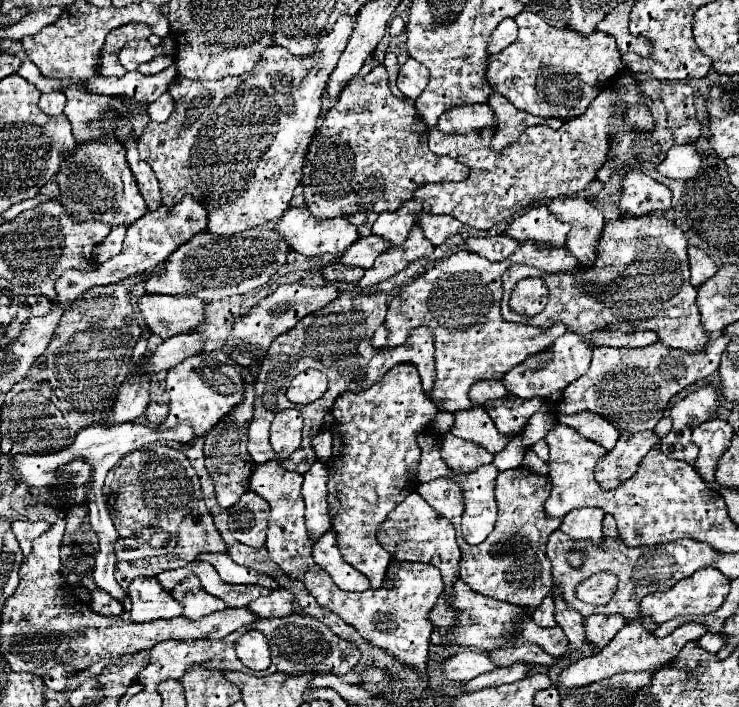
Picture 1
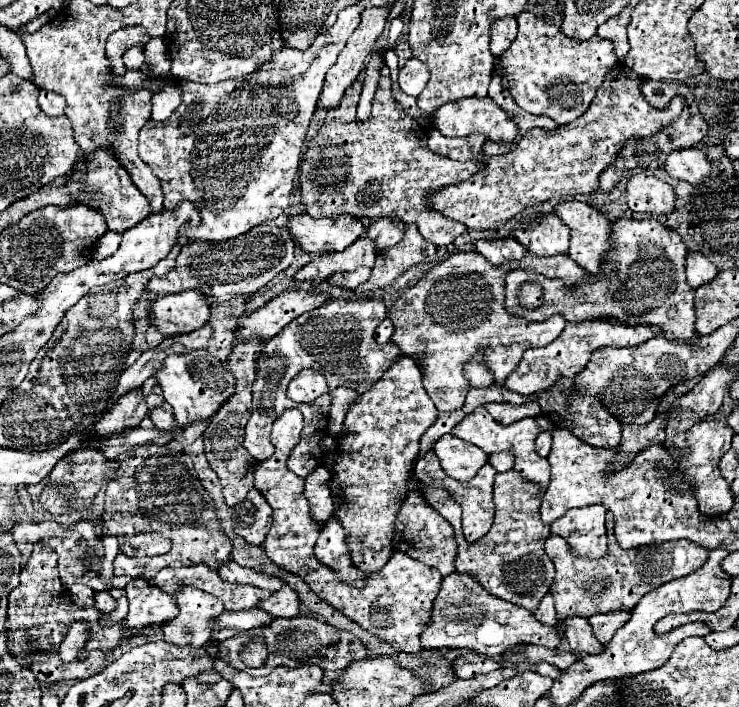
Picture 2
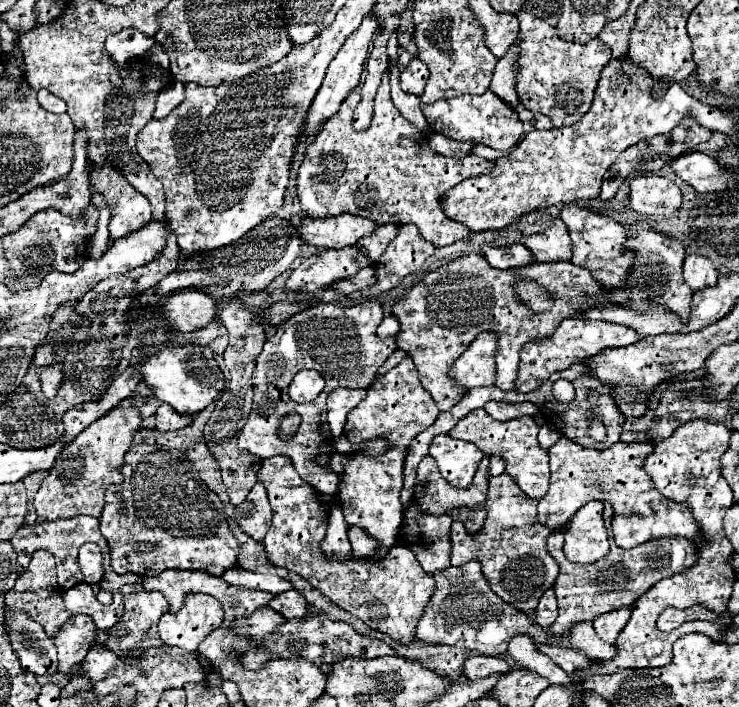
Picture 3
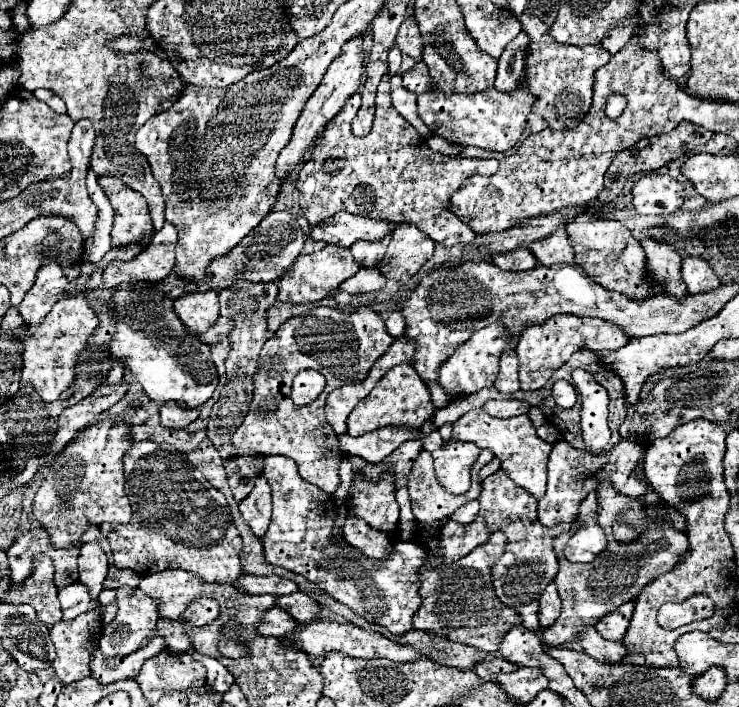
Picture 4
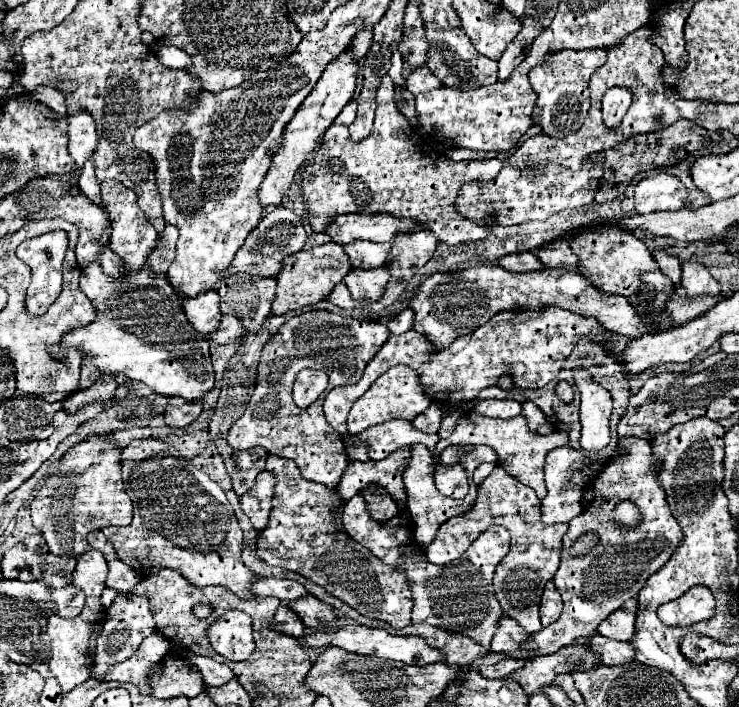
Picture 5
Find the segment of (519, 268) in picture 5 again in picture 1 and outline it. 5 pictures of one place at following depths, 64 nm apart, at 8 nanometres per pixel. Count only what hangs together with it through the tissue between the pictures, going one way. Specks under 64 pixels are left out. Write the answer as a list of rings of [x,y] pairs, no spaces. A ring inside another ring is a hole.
[[[504,234],[492,238],[468,238],[466,244],[474,254],[484,256],[488,260],[504,260],[518,248],[518,240]]]

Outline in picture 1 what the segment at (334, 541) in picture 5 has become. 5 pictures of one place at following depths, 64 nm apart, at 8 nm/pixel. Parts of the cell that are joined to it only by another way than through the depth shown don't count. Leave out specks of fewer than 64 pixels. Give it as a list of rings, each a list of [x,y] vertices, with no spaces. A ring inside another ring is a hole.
[[[282,410],[270,428],[270,444],[278,452],[278,456],[288,456],[300,446],[302,432],[302,414],[300,410]],[[278,460],[258,464],[256,472],[250,478],[248,488],[270,504],[268,540],[266,540],[266,550],[270,558],[282,568],[286,576],[300,580],[306,586],[306,590],[318,600],[320,606],[332,610],[346,624],[354,626],[364,640],[386,650],[402,666],[414,666],[414,670],[426,682],[424,688],[430,688],[426,674],[430,630],[432,630],[428,612],[432,610],[444,588],[440,570],[420,562],[402,562],[402,564],[390,562],[384,582],[394,582],[396,584],[394,588],[380,586],[378,590],[364,590],[364,592],[340,590],[332,582],[332,578],[312,560],[312,542],[304,526],[304,502],[300,496],[300,486],[302,486],[302,474],[284,470]]]

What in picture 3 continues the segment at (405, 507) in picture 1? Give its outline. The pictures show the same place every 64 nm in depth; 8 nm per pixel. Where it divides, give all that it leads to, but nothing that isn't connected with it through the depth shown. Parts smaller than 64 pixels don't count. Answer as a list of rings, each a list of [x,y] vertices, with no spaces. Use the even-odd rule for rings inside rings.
[[[412,500],[404,510],[404,520],[396,536],[396,544],[410,548],[424,570],[446,570],[450,566],[452,554],[450,524],[452,518],[448,518],[448,514],[424,514],[420,504]]]

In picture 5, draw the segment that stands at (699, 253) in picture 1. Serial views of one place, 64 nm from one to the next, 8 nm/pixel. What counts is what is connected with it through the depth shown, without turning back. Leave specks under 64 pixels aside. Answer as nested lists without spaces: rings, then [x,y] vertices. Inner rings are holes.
[[[682,262],[682,288],[688,298],[698,294],[718,294],[718,280],[710,276],[708,268],[700,262]]]

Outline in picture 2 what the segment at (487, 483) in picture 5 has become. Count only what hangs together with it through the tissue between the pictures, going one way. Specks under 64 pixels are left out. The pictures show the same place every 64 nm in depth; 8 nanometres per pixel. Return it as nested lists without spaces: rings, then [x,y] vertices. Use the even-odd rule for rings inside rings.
[[[516,470],[496,474],[494,484],[496,520],[490,532],[474,544],[468,544],[468,540],[464,538],[458,504],[450,498],[450,492],[446,492],[446,488],[420,484],[420,492],[426,498],[426,502],[454,526],[458,542],[456,570],[462,574],[470,574],[476,582],[480,582],[480,586],[488,594],[504,598],[506,602],[518,604],[534,612],[542,596],[550,590],[550,584],[556,574],[552,560],[544,552],[544,542],[550,536],[550,524],[544,524],[540,518],[542,494],[538,494],[538,486],[534,486],[532,482],[522,482],[522,476]]]

